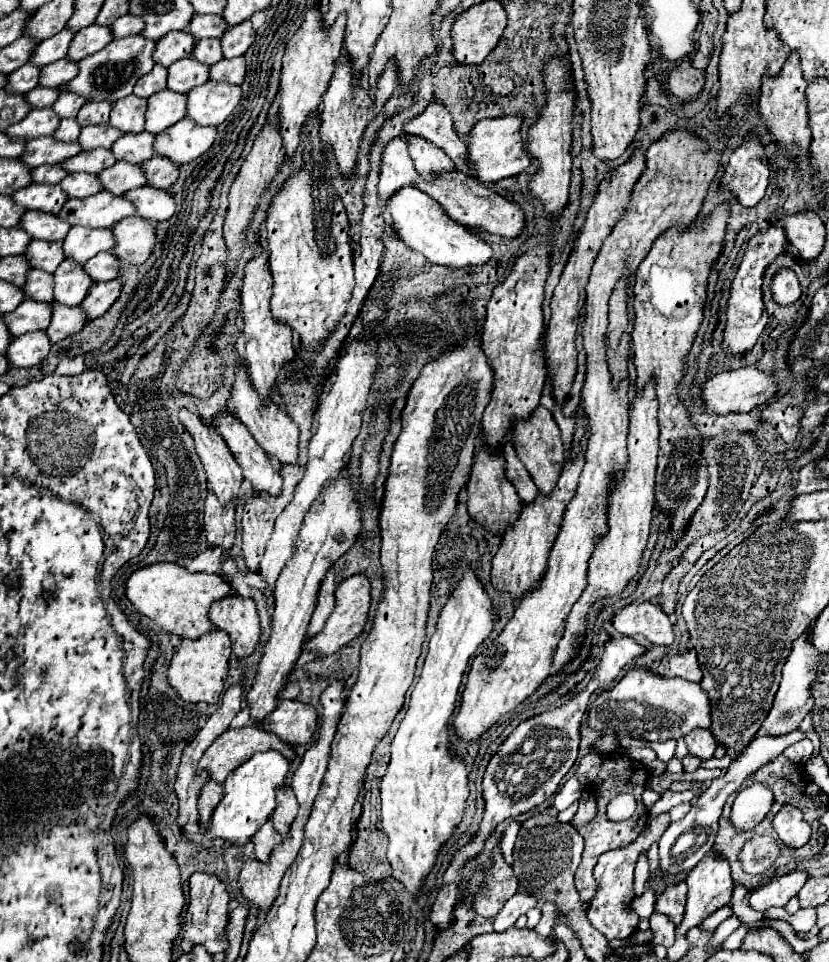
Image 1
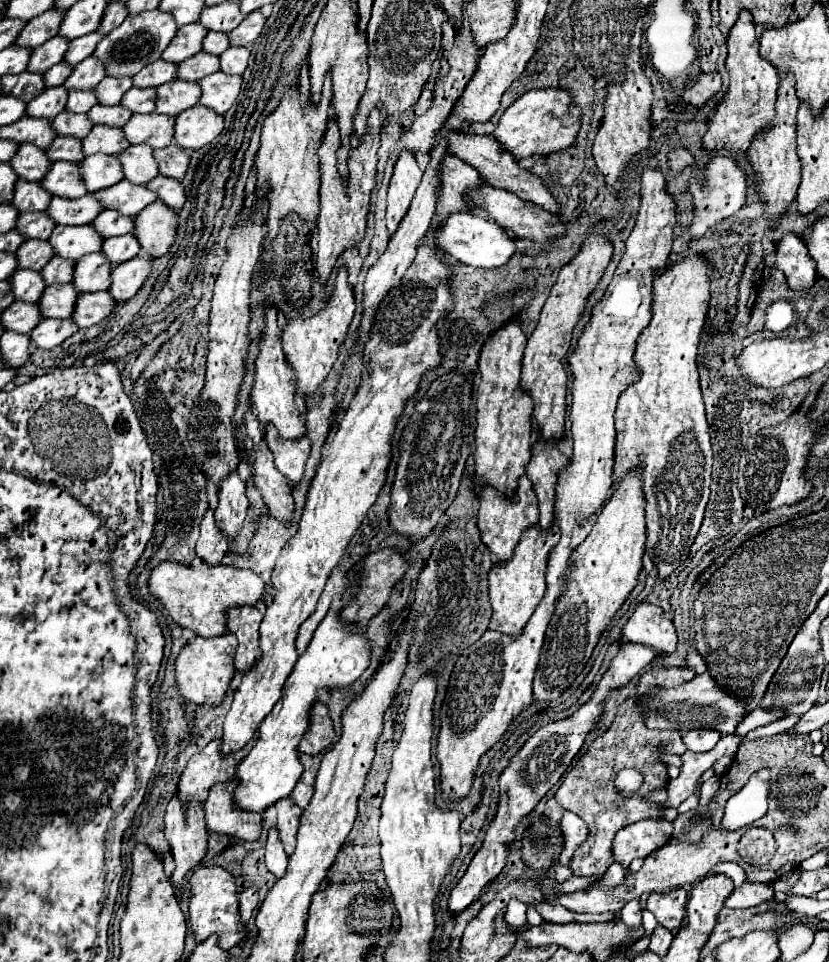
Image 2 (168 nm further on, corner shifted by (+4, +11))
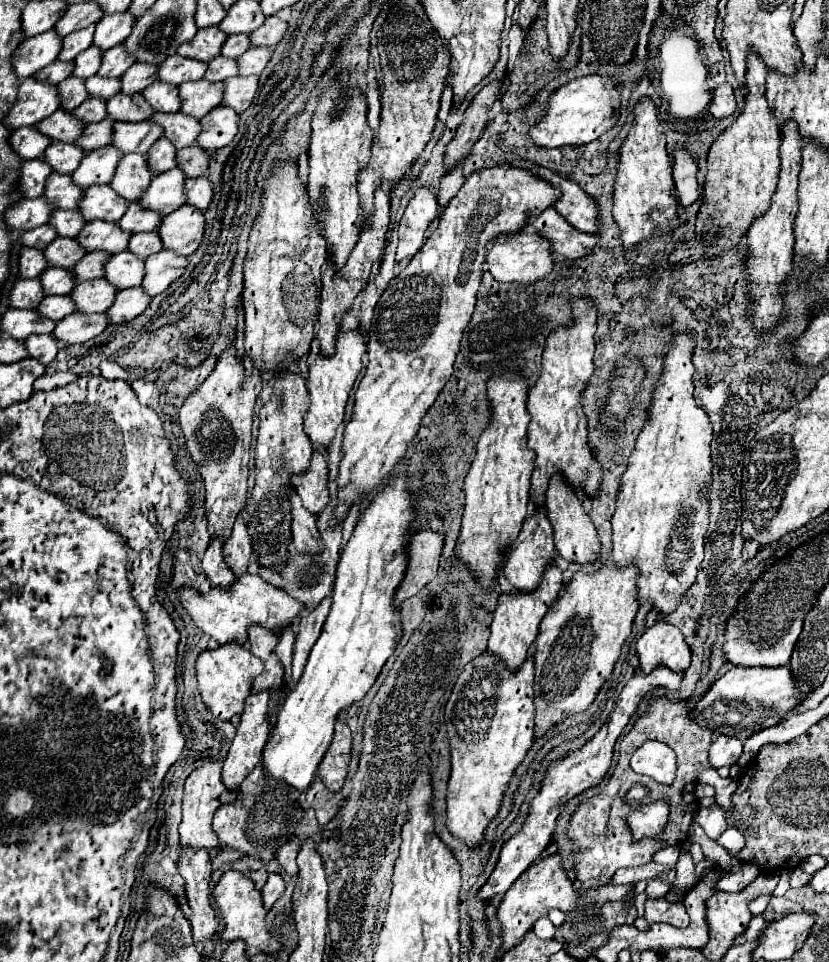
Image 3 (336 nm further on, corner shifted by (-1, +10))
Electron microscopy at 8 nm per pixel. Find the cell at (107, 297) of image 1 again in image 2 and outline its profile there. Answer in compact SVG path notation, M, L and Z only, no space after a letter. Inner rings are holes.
M133 257L121 265L117 265L111 273L111 287L107 289L115 301L131 299L143 281L149 277L151 271L151 257Z

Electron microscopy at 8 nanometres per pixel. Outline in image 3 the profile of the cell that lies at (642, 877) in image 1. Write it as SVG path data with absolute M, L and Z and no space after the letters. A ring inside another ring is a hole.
M671 846L658 851L653 856L653 861L664 866L675 865L679 857L679 847Z

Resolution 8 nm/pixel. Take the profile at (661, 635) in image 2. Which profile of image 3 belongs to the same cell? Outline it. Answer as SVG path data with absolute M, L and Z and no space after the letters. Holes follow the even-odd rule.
M656 620L654 626L646 628L636 640L636 650L644 674L650 674L658 666L666 666L680 674L690 666L690 648L682 632L664 620Z

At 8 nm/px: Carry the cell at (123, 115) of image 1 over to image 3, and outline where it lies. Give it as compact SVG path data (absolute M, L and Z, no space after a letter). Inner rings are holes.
M156 80L142 92L142 96L156 112L178 112L180 110L180 96L174 84L164 84Z

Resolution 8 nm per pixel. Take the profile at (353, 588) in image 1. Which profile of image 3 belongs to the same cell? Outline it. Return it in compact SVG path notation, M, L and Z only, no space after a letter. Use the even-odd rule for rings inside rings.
M422 530L412 536L412 542L408 546L408 568L406 576L398 586L398 592L394 596L396 606L400 606L404 600L416 596L430 580L438 574L438 562L444 548L444 534L434 530Z

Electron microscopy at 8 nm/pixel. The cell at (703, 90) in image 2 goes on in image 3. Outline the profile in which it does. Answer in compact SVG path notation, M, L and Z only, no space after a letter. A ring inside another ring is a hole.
M730 84L716 88L710 102L710 114L714 118L726 118L726 116L732 116L734 112L736 112L736 100Z

